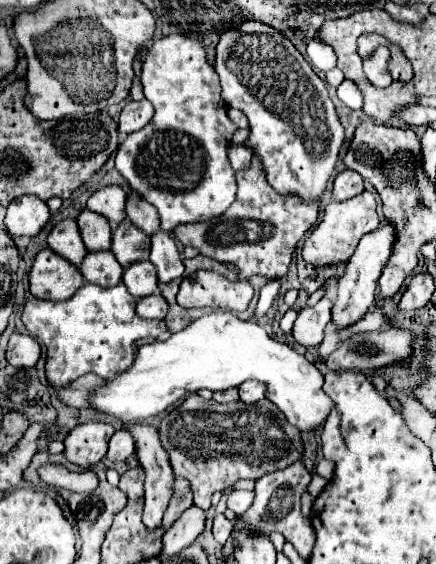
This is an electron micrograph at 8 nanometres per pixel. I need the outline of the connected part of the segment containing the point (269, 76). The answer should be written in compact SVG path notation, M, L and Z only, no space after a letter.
M254 20L222 34L214 68L220 76L224 102L242 110L250 122L246 146L260 154L268 182L280 194L298 194L304 202L316 202L326 188L344 142L344 128L326 84L284 34Z

